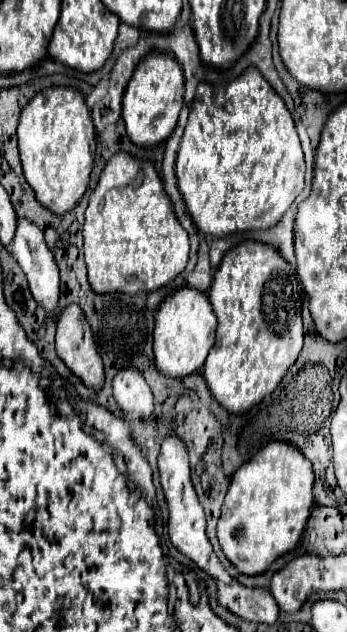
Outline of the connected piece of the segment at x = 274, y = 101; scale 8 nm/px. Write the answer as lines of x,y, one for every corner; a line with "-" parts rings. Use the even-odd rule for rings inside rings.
255,67
225,83
197,87
177,153
177,181
195,225
215,237
269,229
291,207
305,181
295,121

